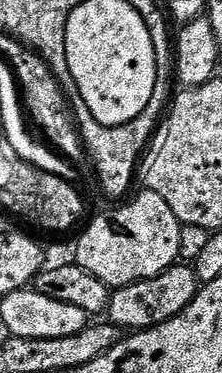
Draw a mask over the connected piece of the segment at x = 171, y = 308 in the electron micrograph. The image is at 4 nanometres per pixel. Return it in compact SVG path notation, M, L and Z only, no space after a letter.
M178 263L158 277L113 289L107 310L108 320L121 331L152 329L154 325L162 325L172 317L178 317L197 298L198 288L196 268L192 264Z

